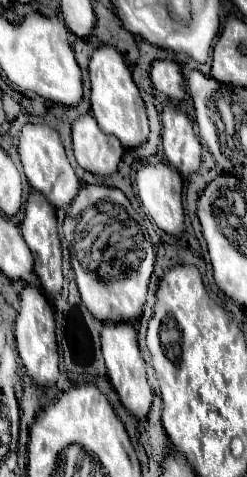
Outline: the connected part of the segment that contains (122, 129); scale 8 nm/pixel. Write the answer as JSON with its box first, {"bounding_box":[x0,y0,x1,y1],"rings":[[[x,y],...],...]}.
{"bounding_box":[90,45,148,149],"rings":[[[100,45],[90,57],[90,81],[92,81],[92,113],[100,129],[118,137],[124,149],[136,149],[148,139],[148,117],[136,83],[124,57],[110,45]]]}

